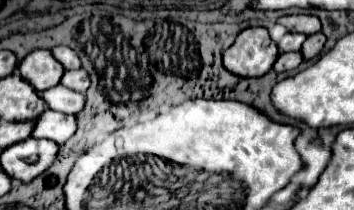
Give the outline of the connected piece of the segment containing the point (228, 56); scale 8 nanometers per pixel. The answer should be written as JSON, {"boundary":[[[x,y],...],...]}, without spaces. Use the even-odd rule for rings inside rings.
{"boundary":[[[246,28],[236,42],[224,50],[224,68],[236,76],[264,76],[278,58],[278,46],[266,28]]]}

